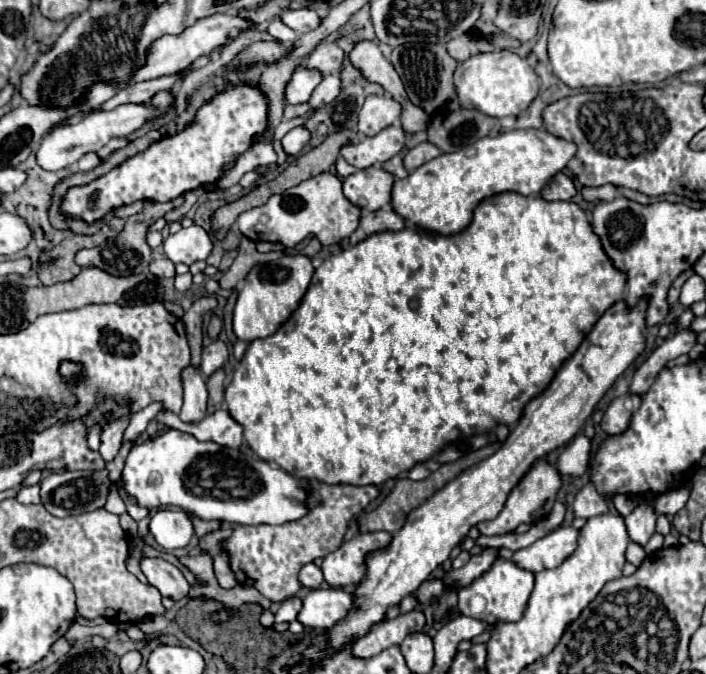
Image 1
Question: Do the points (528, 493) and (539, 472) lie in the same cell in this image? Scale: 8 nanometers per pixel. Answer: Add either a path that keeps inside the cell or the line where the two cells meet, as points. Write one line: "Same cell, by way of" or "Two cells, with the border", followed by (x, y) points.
Same cell, by way of (533, 483)

